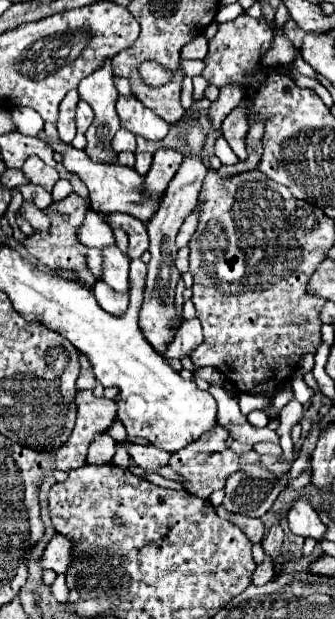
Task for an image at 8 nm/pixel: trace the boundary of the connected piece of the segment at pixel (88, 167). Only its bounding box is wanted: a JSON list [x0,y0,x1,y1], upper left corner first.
[49,141,159,223]

